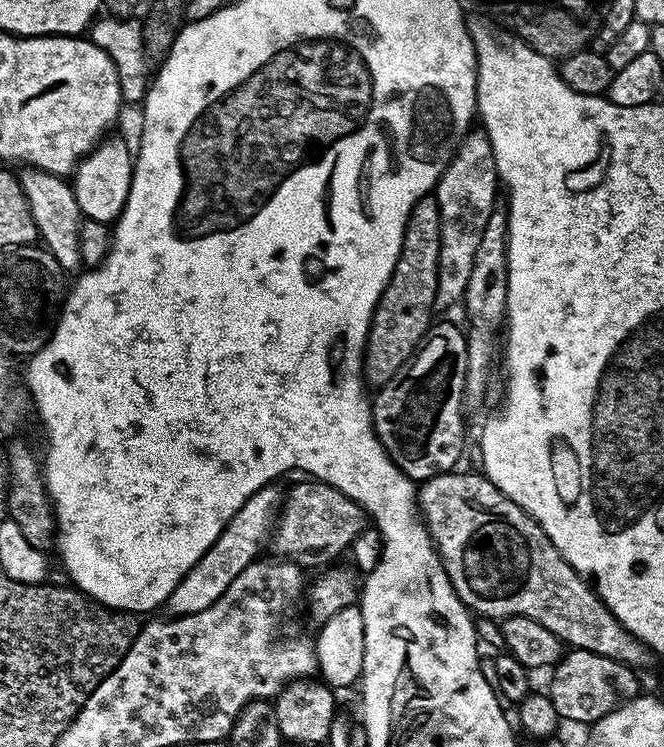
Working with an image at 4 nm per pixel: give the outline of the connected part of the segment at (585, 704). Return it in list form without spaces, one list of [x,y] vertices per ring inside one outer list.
[[[574,648],[565,651],[555,668],[551,669],[552,681],[546,687],[546,695],[554,702],[554,710],[558,710],[561,721],[572,724],[597,724],[606,714],[618,710],[635,696],[641,695],[640,680],[635,671],[627,668],[614,658],[606,658],[602,654],[594,654],[590,650]]]

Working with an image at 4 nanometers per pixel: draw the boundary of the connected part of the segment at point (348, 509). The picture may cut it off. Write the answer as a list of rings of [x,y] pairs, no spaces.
[[[309,479],[307,481],[308,484],[296,484],[293,486],[292,489],[289,490],[289,492],[286,492],[286,495],[283,497],[279,513],[276,518],[276,522],[274,525],[274,531],[270,537],[270,548],[273,548],[275,555],[277,557],[283,558],[285,560],[290,560],[294,564],[298,564],[303,566],[305,569],[311,570],[312,567],[315,566],[315,564],[324,564],[327,565],[329,562],[327,560],[332,560],[335,558],[335,556],[340,556],[349,551],[352,547],[352,543],[354,542],[354,538],[358,538],[358,534],[360,531],[362,531],[363,528],[366,527],[366,513],[363,508],[360,507],[360,505],[356,504],[353,500],[350,498],[346,498],[346,494],[342,494],[338,490],[334,490],[331,488],[328,484],[321,484],[320,481]]]

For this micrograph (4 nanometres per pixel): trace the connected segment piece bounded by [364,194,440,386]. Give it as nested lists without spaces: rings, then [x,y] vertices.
[[[429,194],[410,210],[408,225],[404,231],[402,250],[398,254],[398,262],[394,266],[394,274],[390,274],[390,282],[386,290],[382,290],[382,298],[378,298],[378,306],[372,315],[368,344],[364,348],[364,379],[369,385],[379,386],[390,382],[394,374],[405,362],[415,354],[421,340],[428,334],[433,323],[432,312],[436,308],[436,291],[438,290],[438,254],[440,253],[440,211],[435,195]]]

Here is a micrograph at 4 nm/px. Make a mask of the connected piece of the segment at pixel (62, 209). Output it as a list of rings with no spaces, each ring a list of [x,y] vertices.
[[[25,169],[21,173],[21,185],[27,201],[30,202],[31,214],[34,216],[37,235],[43,245],[58,262],[61,271],[68,273],[81,269],[83,260],[80,256],[80,226],[82,213],[71,185],[61,176],[46,171]]]

